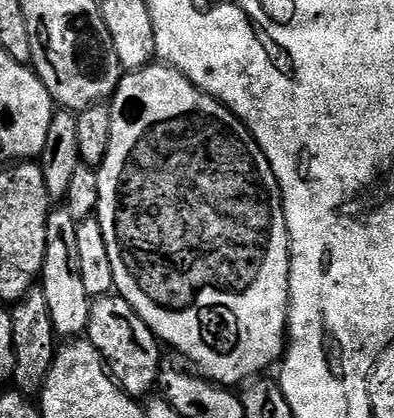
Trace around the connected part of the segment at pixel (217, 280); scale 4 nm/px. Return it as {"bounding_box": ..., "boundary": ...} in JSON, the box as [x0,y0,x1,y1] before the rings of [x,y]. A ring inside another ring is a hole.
{"bounding_box":[97,64,291,388],"boundary":[[[152,64],[144,66],[142,70],[124,73],[119,79],[119,85],[115,87],[109,105],[113,128],[109,136],[107,160],[97,170],[97,217],[101,232],[105,232],[105,245],[109,247],[109,261],[113,264],[113,280],[118,297],[124,298],[133,312],[137,312],[141,320],[145,320],[145,324],[164,347],[172,346],[181,357],[188,358],[192,362],[190,365],[209,381],[235,388],[262,375],[266,366],[271,366],[274,362],[276,365],[285,353],[291,313],[291,242],[287,238],[283,198],[279,194],[279,185],[273,176],[269,160],[236,114],[230,114],[216,98],[198,90],[184,74],[172,66]]]}

